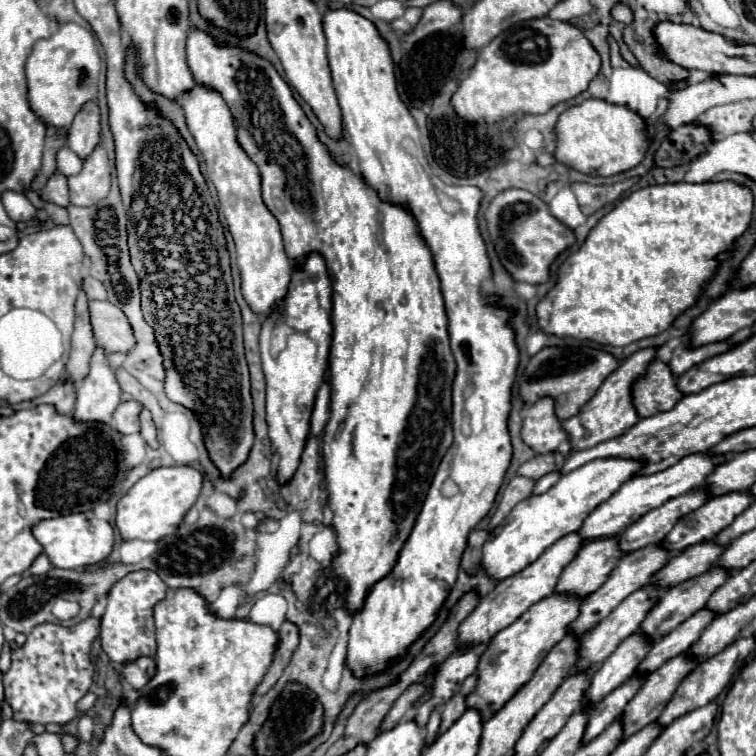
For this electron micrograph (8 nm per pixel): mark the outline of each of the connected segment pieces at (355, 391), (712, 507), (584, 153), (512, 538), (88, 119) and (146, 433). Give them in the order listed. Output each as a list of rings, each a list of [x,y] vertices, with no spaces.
[[[192,27],[190,33],[188,33],[186,55],[188,55],[188,65],[190,65],[190,71],[194,75],[194,81],[214,87],[224,97],[224,101],[228,103],[228,107],[230,107],[230,111],[234,115],[238,141],[244,147],[244,151],[250,155],[250,159],[260,167],[260,173],[262,173],[262,197],[264,197],[266,207],[272,211],[272,215],[280,223],[286,255],[290,257],[290,261],[294,265],[298,265],[308,253],[318,251],[326,259],[326,265],[328,265],[328,271],[330,271],[332,305],[334,305],[334,309],[332,309],[334,335],[332,335],[332,349],[330,349],[330,389],[332,389],[330,411],[332,411],[332,417],[330,417],[322,437],[324,437],[324,481],[326,481],[326,487],[328,487],[328,507],[334,513],[330,525],[336,531],[338,545],[340,545],[340,553],[332,561],[330,573],[336,575],[336,577],[342,577],[348,583],[346,603],[348,603],[348,607],[352,611],[356,611],[364,603],[364,593],[368,593],[368,589],[376,581],[380,581],[380,577],[386,577],[392,571],[392,565],[396,563],[398,551],[402,549],[404,541],[408,539],[408,533],[412,531],[416,515],[420,513],[420,507],[422,507],[424,497],[426,497],[426,493],[430,489],[432,477],[434,477],[438,465],[440,465],[444,453],[452,445],[452,383],[454,383],[454,375],[456,375],[456,359],[454,359],[452,349],[450,349],[448,317],[446,317],[446,309],[444,309],[444,297],[442,297],[442,291],[440,291],[440,277],[438,277],[436,267],[434,267],[434,255],[432,255],[430,247],[426,245],[424,237],[420,235],[418,221],[416,221],[414,213],[408,207],[396,205],[396,203],[390,203],[390,201],[382,201],[378,197],[378,191],[374,187],[370,187],[364,181],[362,175],[354,173],[348,165],[342,165],[342,163],[336,161],[336,157],[328,151],[328,147],[318,139],[316,127],[310,123],[304,109],[300,109],[300,103],[294,99],[294,93],[292,93],[290,85],[278,75],[276,67],[268,59],[264,59],[264,57],[260,57],[260,55],[256,55],[252,51],[246,51],[242,47],[232,47],[228,43],[222,43],[214,35],[210,35],[206,31],[200,31],[196,27]]]
[[[732,491],[712,497],[708,505],[702,505],[688,513],[688,517],[682,517],[662,543],[668,551],[676,551],[694,545],[696,541],[708,541],[722,529],[730,527],[732,521],[752,505],[752,501],[754,495],[750,491]]]
[[[586,99],[580,105],[570,107],[560,115],[556,125],[558,147],[554,155],[560,163],[566,163],[588,175],[616,175],[634,169],[642,163],[650,149],[650,137],[646,121],[626,105],[612,105],[602,99]]]
[[[596,459],[562,475],[558,483],[544,495],[532,495],[520,501],[520,505],[516,505],[516,509],[508,513],[508,519],[504,519],[502,525],[494,529],[494,539],[484,545],[484,569],[500,581],[522,571],[560,537],[578,531],[588,513],[592,513],[592,509],[612,497],[612,493],[616,493],[616,489],[620,489],[624,481],[642,471],[644,465],[646,463],[642,459]]]
[[[86,101],[74,117],[70,127],[68,145],[80,157],[88,157],[100,141],[100,109],[96,101]]]
[[[142,409],[142,413],[140,413],[140,425],[142,425],[140,435],[146,439],[146,443],[152,449],[156,449],[160,445],[158,443],[158,429],[156,429],[156,423],[154,423],[154,419],[152,419],[152,415],[150,415],[148,409]]]

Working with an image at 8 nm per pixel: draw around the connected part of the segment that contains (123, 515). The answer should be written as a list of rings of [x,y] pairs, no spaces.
[[[190,465],[180,467],[160,467],[142,477],[118,503],[116,527],[122,533],[124,541],[142,539],[142,541],[160,541],[166,535],[172,535],[182,525],[186,513],[196,503],[202,491],[202,473]]]

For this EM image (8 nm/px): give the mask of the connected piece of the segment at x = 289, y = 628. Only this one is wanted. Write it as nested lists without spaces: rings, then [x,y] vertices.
[[[284,621],[284,623],[280,625],[280,629],[278,629],[278,635],[280,635],[280,645],[278,645],[276,657],[274,657],[274,661],[272,661],[268,673],[264,675],[262,683],[258,685],[256,695],[266,693],[266,691],[280,679],[282,671],[284,671],[286,665],[290,663],[290,659],[292,659],[296,647],[298,647],[298,643],[300,643],[300,629],[298,629],[298,625],[292,623],[292,621]]]

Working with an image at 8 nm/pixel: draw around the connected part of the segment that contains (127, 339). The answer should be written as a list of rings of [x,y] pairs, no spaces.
[[[90,301],[92,327],[98,345],[104,345],[108,353],[128,353],[136,345],[134,329],[126,313],[110,301]]]

